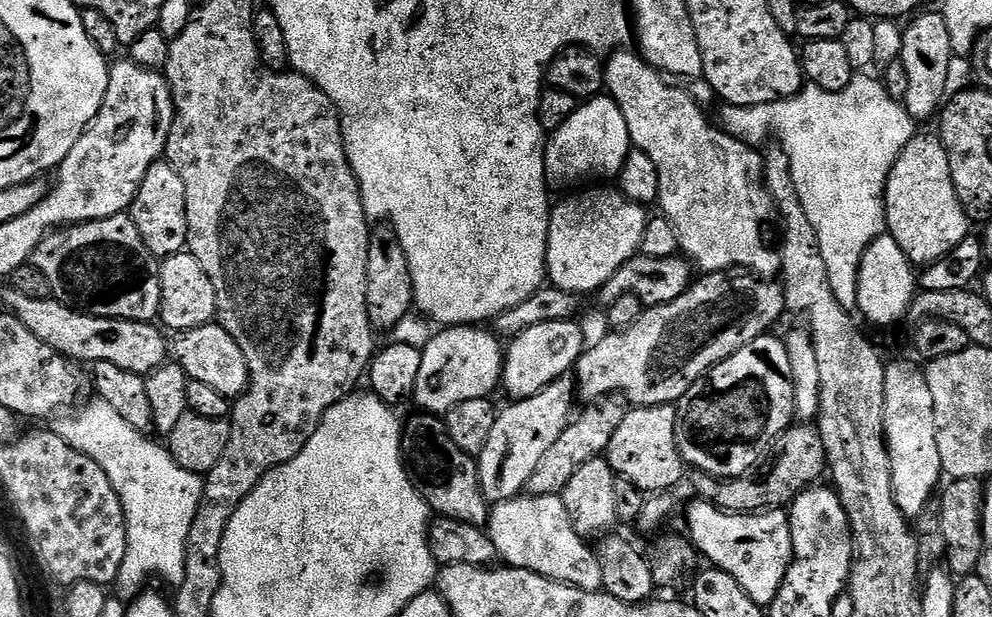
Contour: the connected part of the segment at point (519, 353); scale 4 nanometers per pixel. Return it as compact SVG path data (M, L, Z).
M575 319L563 320L562 322L542 322L542 326L530 326L522 334L511 337L504 353L504 370L502 373L503 391L509 392L512 400L525 400L534 394L538 394L550 382L567 377L576 367L576 361L584 352L586 341L584 332L576 325Z

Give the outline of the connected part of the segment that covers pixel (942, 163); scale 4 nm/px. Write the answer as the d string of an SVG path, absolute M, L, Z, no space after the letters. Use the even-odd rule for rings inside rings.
M939 135L913 136L894 162L884 187L884 223L887 235L898 242L913 266L938 262L969 236L970 221L954 190L950 158Z

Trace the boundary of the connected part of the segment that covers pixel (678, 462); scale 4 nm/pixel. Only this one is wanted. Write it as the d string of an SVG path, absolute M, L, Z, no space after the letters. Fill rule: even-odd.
M670 404L625 411L606 453L608 465L615 470L617 477L624 479L625 476L645 494L659 494L672 490L684 472L686 476L686 465L676 445L676 413L677 409Z

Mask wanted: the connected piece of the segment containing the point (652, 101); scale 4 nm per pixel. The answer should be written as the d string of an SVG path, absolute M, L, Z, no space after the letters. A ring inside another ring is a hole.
M617 50L607 57L604 66L604 86L607 95L612 97L613 102L618 106L618 110L622 110L622 118L626 118L626 130L632 139L632 148L642 150L642 154L654 162L655 168L658 170L658 190L660 191L660 199L658 201L659 211L664 217L671 222L674 230L678 234L678 242L680 243L680 252L697 269L701 268L701 273L707 274L709 272L730 272L733 270L747 270L751 275L757 278L776 278L780 275L780 249L773 246L774 240L770 237L764 236L772 227L777 227L778 217L776 214L776 203L770 198L770 194L764 185L764 162L761 153L757 151L751 144L744 144L741 140L736 140L734 137L728 135L727 132L721 130L715 123L704 117L705 109L696 103L683 88L676 86L666 86L662 82L660 73L655 68L644 61L644 57L632 50Z

